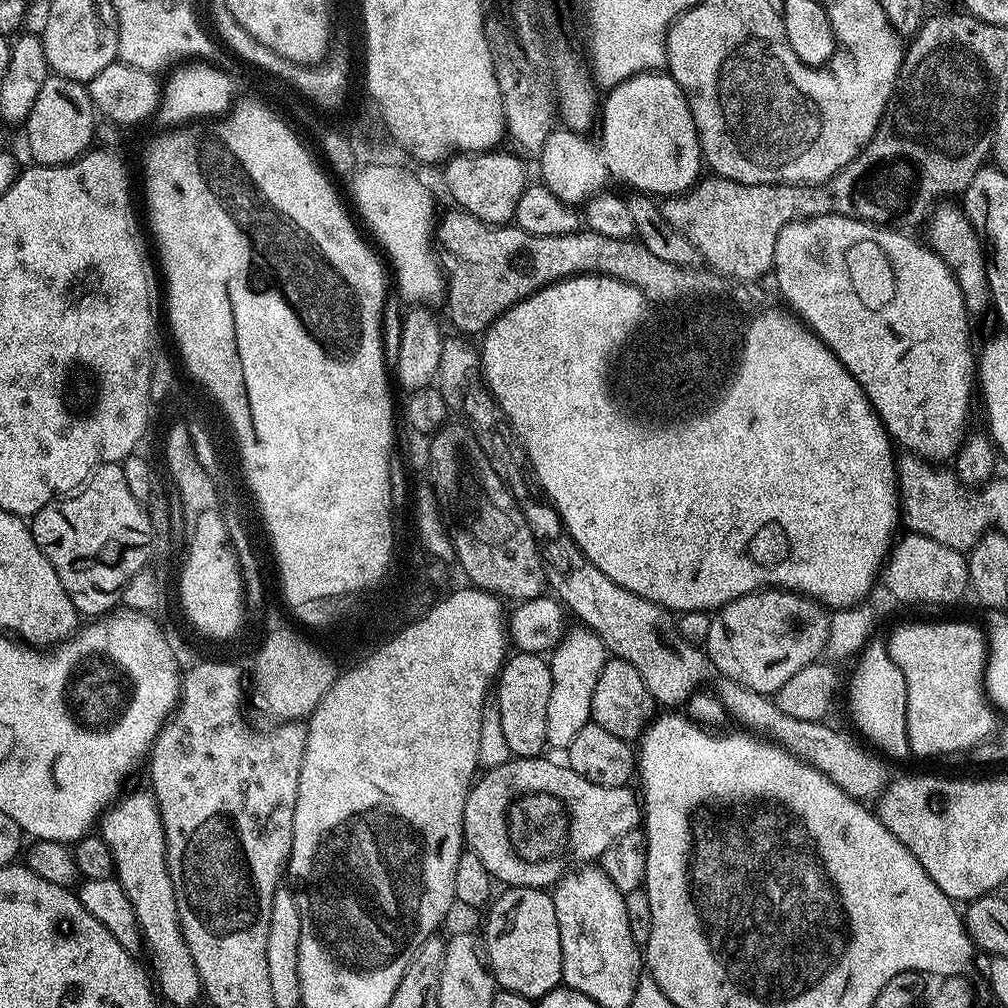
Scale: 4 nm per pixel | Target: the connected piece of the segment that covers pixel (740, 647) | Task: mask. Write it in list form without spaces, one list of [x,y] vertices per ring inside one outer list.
[[[757,590],[730,602],[712,616],[706,651],[720,676],[755,692],[774,694],[798,670],[821,659],[829,613],[799,592]]]

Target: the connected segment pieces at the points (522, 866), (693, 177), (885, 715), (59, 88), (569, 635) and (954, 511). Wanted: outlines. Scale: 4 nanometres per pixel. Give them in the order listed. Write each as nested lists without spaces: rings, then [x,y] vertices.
[[[526,756],[523,758],[513,758],[508,760],[502,766],[487,769],[468,789],[468,797],[466,798],[466,806],[464,807],[464,838],[467,847],[474,854],[478,854],[478,858],[482,858],[482,866],[486,866],[486,870],[492,876],[493,881],[499,882],[501,885],[509,888],[542,888],[551,889],[556,881],[569,871],[573,866],[583,865],[585,862],[596,862],[603,857],[604,851],[611,844],[617,843],[621,838],[627,837],[629,834],[641,827],[642,824],[642,800],[639,795],[636,796],[631,792],[631,787],[611,788],[610,786],[598,786],[594,782],[590,782],[586,778],[582,778],[582,774],[578,774],[572,768],[565,766],[563,763],[555,764],[552,760],[544,760],[545,758],[537,758],[535,756]]]
[[[657,70],[654,72],[640,72],[636,76],[631,76],[626,82],[617,84],[616,87],[607,89],[605,98],[602,100],[602,115],[598,120],[598,132],[600,128],[600,152],[594,148],[583,135],[577,132],[572,132],[570,129],[563,126],[553,127],[550,135],[546,138],[544,145],[540,147],[538,159],[540,159],[540,176],[539,179],[555,194],[558,199],[569,206],[579,205],[585,201],[588,196],[605,187],[604,184],[608,180],[608,172],[610,172],[616,179],[621,180],[624,184],[629,184],[629,189],[651,194],[656,198],[671,198],[681,192],[688,191],[697,180],[701,179],[702,171],[702,157],[700,154],[700,139],[696,133],[694,126],[694,118],[690,114],[690,106],[684,97],[684,91],[678,86],[678,82],[674,82],[674,78],[667,71]]]
[[[869,639],[856,662],[852,681],[848,684],[848,708],[852,711],[852,720],[856,723],[857,730],[861,732],[859,735],[889,761],[909,759],[910,749],[906,730],[906,678],[902,678],[902,670],[894,666],[894,658],[890,658],[888,645],[883,639]]]
[[[49,75],[42,90],[38,90],[38,102],[34,102],[34,110],[30,110],[26,121],[28,148],[32,151],[33,161],[36,164],[55,166],[79,160],[93,147],[92,131],[96,128],[95,119],[97,117],[94,115],[87,87],[81,81]]]
[[[583,626],[569,627],[560,637],[559,643],[550,653],[550,702],[546,705],[546,738],[547,747],[567,750],[574,742],[574,734],[589,724],[592,718],[592,699],[594,686],[602,674],[602,666],[610,658],[602,638]]]
[[[915,454],[899,457],[898,491],[903,527],[906,526],[909,533],[924,535],[952,549],[971,551],[988,524],[982,517],[988,511],[988,504],[984,504],[984,491],[968,489],[959,483],[955,473],[936,468],[939,467]]]

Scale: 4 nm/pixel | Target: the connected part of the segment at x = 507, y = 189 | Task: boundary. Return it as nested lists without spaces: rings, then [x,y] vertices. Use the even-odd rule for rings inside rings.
[[[500,151],[457,154],[443,165],[444,184],[456,199],[455,207],[493,226],[507,225],[515,217],[518,198],[522,198],[526,187],[523,162],[508,152]]]

